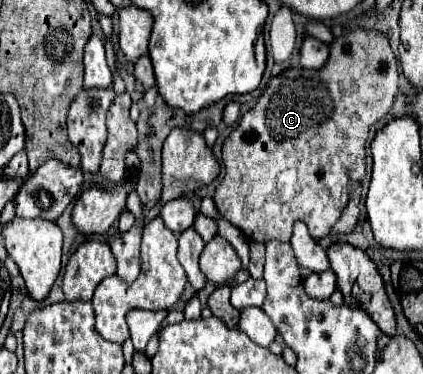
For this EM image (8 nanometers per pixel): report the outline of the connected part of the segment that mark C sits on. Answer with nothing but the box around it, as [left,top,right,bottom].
[214,30,398,242]

